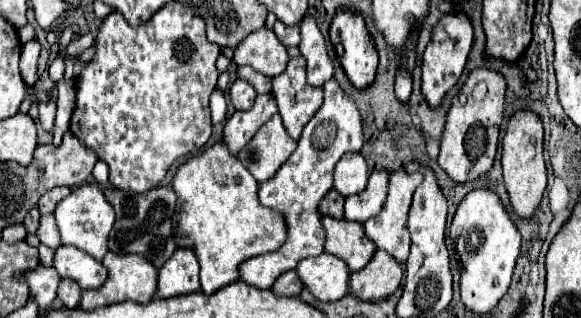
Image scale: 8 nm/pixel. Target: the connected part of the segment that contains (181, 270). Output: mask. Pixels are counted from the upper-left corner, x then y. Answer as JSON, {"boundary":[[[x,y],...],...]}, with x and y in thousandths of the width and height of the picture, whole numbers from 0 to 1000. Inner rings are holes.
{"boundary":[[[308,777],[274,846],[270,934],[325,928],[343,915],[343,821],[332,777]]]}

